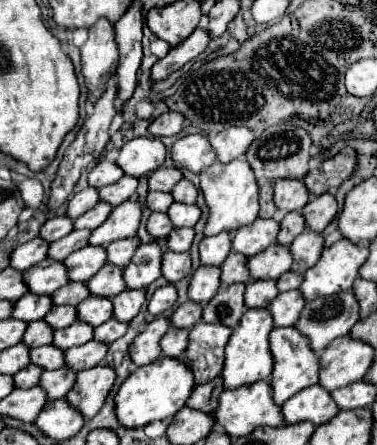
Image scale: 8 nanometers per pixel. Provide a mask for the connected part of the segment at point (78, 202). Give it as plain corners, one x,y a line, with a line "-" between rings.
86,187
84,191
76,193
76,195
68,201
66,215
72,215
72,219
76,219
76,217
80,217
82,213
86,213
88,209
92,209
96,203
98,203
98,189

